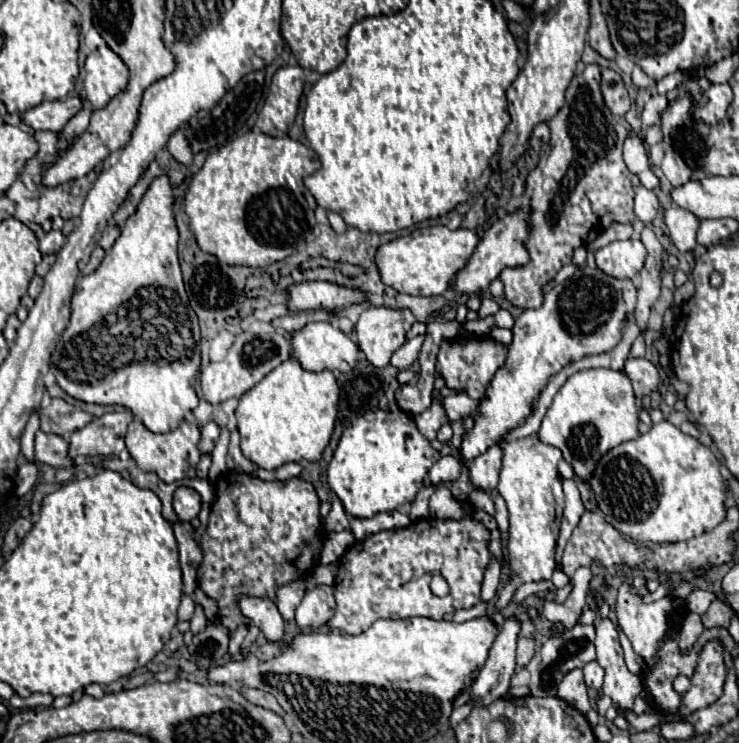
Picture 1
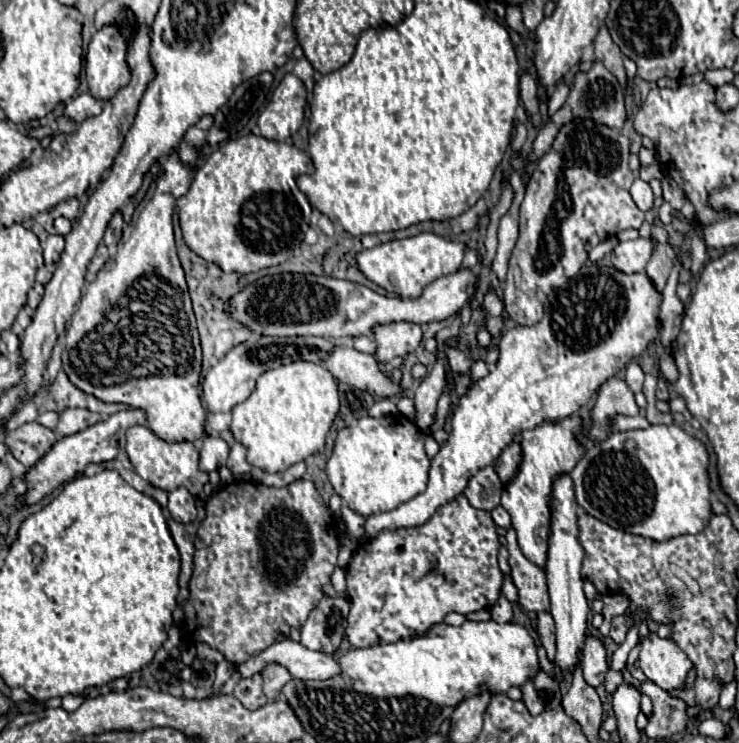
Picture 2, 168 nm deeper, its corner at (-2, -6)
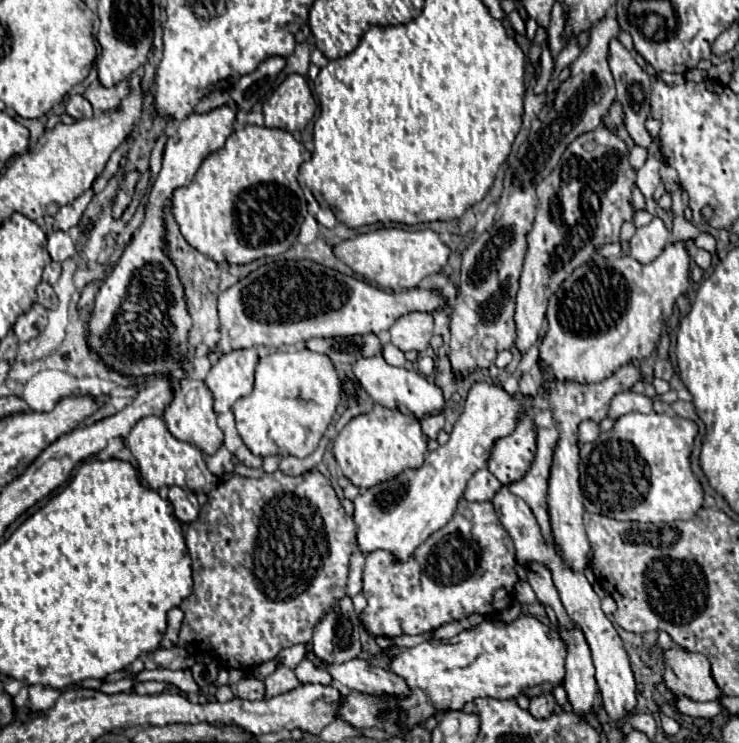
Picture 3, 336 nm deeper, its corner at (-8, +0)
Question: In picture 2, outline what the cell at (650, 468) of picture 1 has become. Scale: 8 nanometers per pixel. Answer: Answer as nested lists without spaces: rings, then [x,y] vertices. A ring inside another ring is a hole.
[[[649,425],[647,429],[617,431],[607,441],[593,445],[573,467],[571,479],[575,483],[577,503],[595,519],[621,529],[627,533],[651,537],[655,541],[665,541],[685,533],[699,533],[709,517],[709,475],[707,475],[709,455],[705,445],[687,435],[679,425]]]

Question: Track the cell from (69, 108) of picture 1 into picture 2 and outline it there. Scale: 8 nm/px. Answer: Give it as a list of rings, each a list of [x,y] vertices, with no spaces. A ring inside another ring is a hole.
[[[81,93],[77,97],[73,97],[67,107],[65,107],[65,115],[71,117],[75,123],[83,123],[87,117],[99,115],[103,109],[103,101],[95,99],[89,93]]]

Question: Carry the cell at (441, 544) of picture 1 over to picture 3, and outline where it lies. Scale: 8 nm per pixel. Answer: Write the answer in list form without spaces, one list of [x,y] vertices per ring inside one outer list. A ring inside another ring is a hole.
[[[459,499],[457,511],[451,521],[429,535],[425,543],[421,543],[413,557],[407,561],[397,561],[391,551],[371,551],[365,555],[367,563],[363,569],[363,595],[367,597],[367,607],[361,611],[359,619],[365,631],[371,637],[399,637],[399,635],[421,635],[427,631],[435,631],[441,625],[463,619],[469,613],[495,615],[505,609],[513,601],[513,587],[519,581],[515,573],[515,547],[505,527],[499,523],[499,517],[493,509],[493,503],[469,503],[467,499]]]

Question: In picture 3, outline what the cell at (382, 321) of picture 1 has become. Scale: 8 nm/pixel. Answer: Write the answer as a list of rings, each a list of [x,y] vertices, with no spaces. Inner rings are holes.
[[[407,313],[399,317],[389,329],[391,343],[401,351],[425,351],[433,335],[433,315],[429,313]]]

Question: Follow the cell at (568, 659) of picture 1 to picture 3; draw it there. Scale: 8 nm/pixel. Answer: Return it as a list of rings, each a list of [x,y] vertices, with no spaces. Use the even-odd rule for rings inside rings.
[[[543,693],[543,695],[533,697],[531,705],[529,705],[529,713],[537,719],[551,715],[553,709],[555,709],[555,697],[551,693]]]

